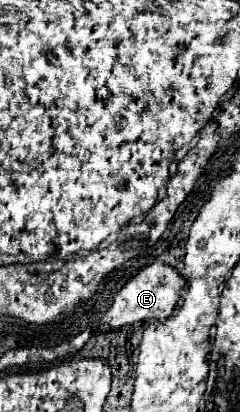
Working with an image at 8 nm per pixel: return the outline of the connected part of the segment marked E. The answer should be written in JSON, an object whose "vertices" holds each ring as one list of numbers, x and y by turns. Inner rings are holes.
{"vertices":[[154,262,154,264,146,266,144,270,140,270,134,278,130,278,120,288,120,292,114,296,114,302,108,308,108,312,102,316,102,320,104,320,104,324,108,324,111,330,142,322,142,320,164,320,172,314,184,288,186,288,186,280,170,264]]}

